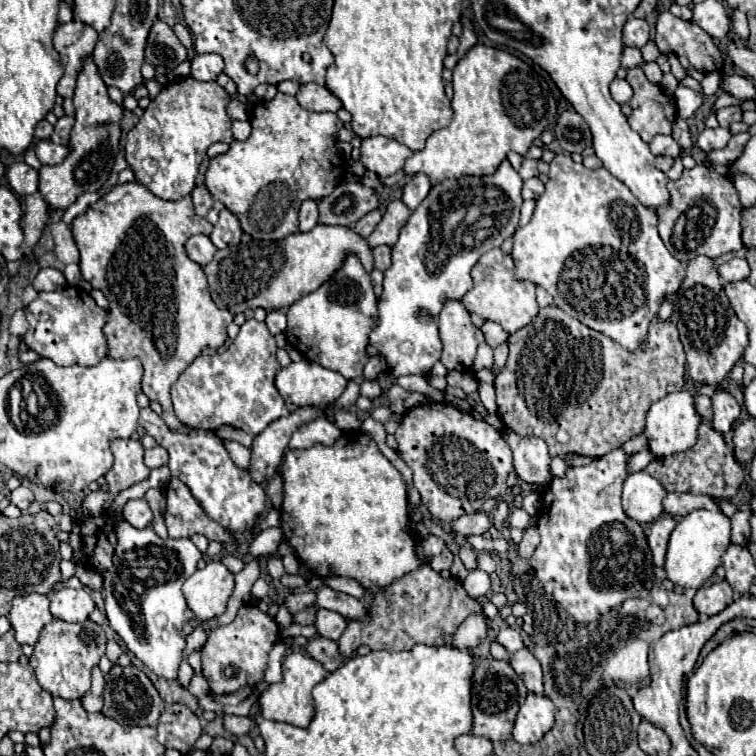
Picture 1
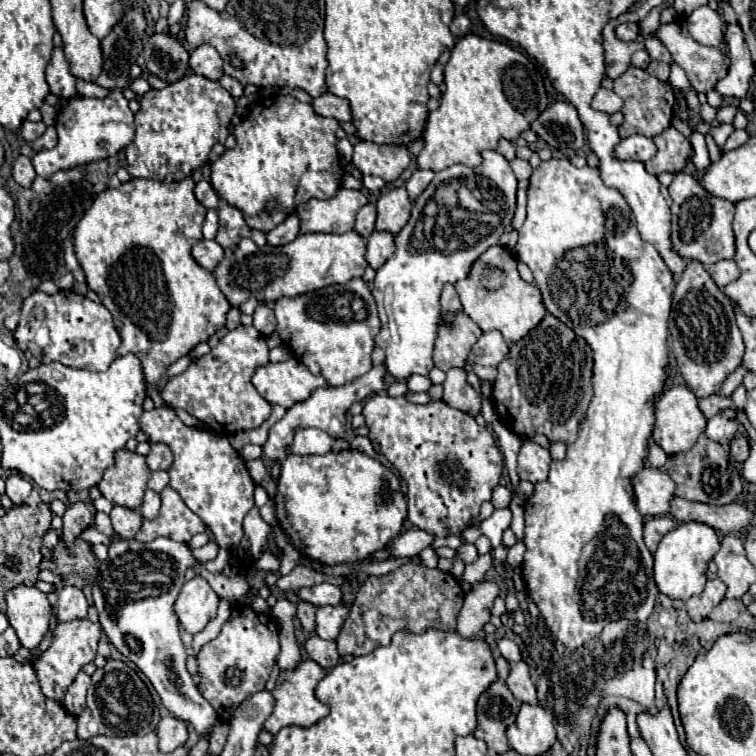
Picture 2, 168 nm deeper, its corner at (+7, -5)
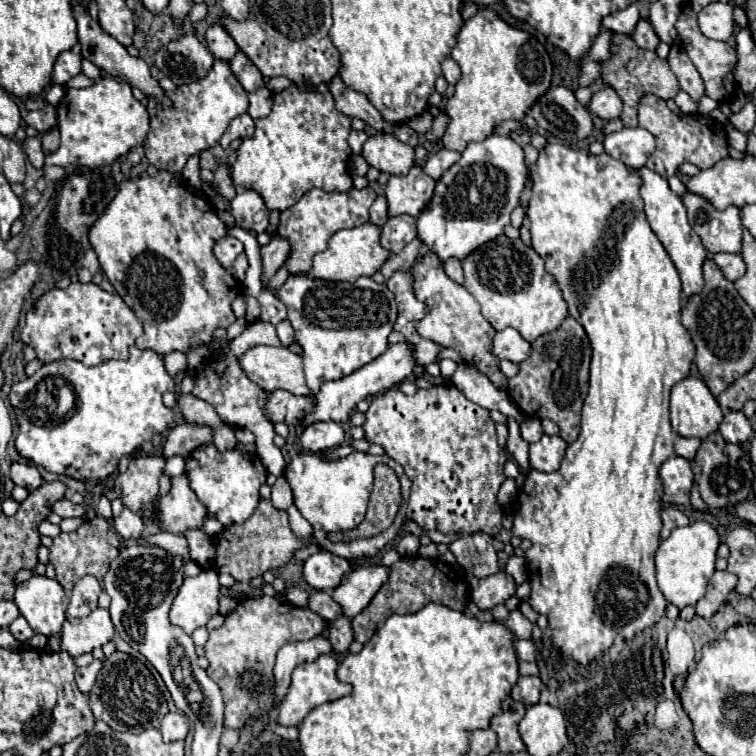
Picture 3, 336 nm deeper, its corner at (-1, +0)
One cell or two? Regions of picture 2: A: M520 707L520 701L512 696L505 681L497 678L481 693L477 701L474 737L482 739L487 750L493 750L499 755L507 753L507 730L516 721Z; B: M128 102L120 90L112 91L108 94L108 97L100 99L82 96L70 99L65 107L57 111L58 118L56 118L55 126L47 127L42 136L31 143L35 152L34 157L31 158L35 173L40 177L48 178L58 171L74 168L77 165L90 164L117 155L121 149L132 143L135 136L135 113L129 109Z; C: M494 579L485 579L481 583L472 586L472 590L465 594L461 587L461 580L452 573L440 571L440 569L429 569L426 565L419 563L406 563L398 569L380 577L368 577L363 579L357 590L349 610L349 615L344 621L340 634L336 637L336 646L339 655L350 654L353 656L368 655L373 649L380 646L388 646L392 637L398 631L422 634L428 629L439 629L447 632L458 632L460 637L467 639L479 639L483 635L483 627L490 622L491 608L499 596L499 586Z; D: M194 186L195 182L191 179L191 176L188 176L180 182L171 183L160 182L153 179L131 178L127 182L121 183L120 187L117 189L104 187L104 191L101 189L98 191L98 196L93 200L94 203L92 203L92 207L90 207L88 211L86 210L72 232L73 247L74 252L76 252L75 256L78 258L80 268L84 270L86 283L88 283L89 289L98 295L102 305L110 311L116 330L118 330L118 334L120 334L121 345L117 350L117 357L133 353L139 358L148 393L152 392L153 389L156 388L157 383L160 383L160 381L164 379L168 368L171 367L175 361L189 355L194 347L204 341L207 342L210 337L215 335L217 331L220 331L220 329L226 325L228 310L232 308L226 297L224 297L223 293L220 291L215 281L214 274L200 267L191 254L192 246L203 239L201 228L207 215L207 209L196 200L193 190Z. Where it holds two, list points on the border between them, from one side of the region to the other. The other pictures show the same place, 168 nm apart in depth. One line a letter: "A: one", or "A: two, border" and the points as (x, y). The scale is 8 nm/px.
A: one
B: two, border (55, 126), (57, 134), (55, 144), (49, 149), (40, 149), (35, 152)
C: two, border (465, 594), (457, 614), (455, 631)
D: one

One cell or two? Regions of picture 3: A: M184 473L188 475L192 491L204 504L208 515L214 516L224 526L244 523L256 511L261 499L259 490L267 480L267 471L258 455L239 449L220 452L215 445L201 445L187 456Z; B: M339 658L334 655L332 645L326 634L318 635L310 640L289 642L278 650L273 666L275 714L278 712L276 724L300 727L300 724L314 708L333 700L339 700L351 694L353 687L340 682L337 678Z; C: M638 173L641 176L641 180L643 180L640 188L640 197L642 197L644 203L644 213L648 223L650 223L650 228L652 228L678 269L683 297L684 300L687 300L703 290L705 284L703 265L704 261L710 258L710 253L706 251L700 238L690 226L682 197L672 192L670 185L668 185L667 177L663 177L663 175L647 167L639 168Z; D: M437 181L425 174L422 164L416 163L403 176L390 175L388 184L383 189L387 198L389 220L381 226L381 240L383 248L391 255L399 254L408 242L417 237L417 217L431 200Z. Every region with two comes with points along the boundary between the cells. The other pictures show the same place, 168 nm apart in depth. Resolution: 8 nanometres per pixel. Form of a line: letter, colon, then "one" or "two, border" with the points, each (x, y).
A: one
B: two, border (333, 654), (323, 653), (311, 661), (300, 663), (292, 671), (289, 688), (276, 708)
C: one
D: two, border (389, 217), (399, 214), (409, 214), (416, 217)

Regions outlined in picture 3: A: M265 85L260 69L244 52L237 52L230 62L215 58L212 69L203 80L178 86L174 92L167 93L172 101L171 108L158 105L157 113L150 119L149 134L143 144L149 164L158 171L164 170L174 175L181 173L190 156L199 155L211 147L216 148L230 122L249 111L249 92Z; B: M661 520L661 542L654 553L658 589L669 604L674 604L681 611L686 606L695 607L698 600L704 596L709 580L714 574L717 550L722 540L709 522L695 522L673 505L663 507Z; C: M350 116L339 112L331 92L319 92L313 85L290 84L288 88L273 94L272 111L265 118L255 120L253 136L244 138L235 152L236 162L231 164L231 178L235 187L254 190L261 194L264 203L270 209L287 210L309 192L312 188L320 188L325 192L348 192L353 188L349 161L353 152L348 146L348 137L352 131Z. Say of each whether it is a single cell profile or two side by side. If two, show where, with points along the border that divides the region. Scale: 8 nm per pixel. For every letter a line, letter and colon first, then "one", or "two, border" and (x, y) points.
A: two, border (230, 62), (231, 71), (248, 93)
B: two, border (692, 522), (676, 527), (661, 540)
C: one

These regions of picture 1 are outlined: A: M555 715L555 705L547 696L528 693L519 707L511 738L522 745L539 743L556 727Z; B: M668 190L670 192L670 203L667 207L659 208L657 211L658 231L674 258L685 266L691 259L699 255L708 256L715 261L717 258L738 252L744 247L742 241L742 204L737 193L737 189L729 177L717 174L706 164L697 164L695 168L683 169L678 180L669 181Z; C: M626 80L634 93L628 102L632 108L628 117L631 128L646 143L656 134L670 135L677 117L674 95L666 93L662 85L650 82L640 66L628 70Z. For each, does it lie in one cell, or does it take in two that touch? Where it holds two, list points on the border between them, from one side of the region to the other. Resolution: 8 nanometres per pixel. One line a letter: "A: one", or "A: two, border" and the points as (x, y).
A: one
B: one
C: one

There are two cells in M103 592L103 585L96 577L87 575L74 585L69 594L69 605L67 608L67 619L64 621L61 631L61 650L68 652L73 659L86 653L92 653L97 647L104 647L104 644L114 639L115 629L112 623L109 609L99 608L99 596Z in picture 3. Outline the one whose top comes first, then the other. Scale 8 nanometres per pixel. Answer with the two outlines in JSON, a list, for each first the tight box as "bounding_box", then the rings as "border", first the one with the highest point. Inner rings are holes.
[{"bounding_box":[67,575,103,617],"border":[[[87,575],[74,585],[69,594],[67,617],[85,617],[97,610],[99,596],[103,592],[103,585],[96,577]]]},{"bounding_box":[61,608,115,659],"border":[[[97,608],[85,617],[67,617],[61,631],[61,650],[73,659],[92,653],[114,639],[115,629],[109,609]]]}]

